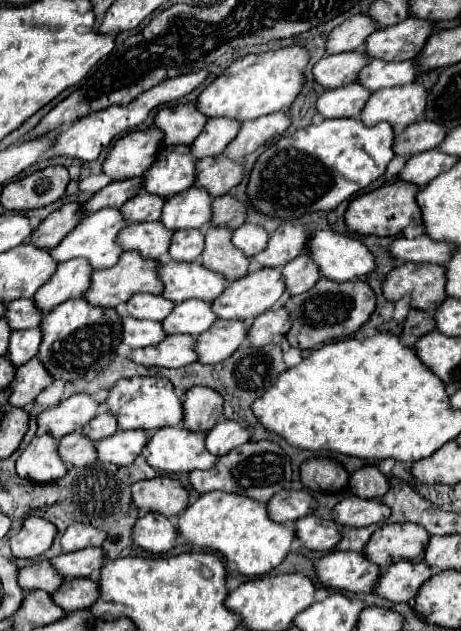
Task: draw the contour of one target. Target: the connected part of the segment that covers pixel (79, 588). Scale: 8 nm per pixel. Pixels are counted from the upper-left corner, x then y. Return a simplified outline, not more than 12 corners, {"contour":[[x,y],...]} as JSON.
{"contour":[[66,579],[52,595],[66,613],[98,599],[92,579]]}

